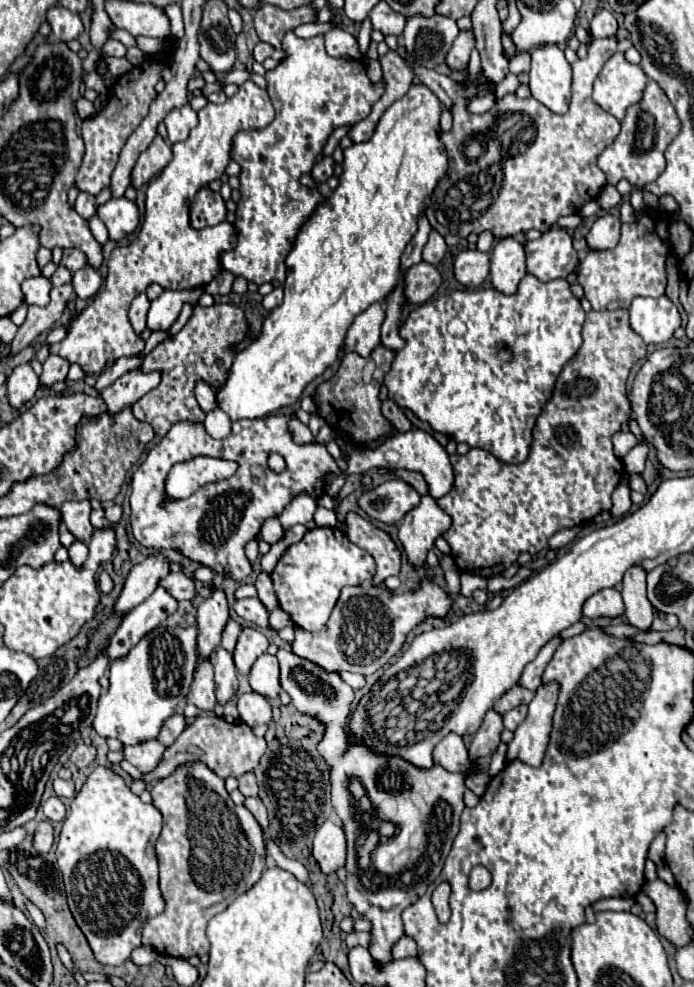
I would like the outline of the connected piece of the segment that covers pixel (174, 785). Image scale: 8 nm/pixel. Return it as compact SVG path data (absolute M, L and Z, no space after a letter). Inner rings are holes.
M204 762L178 766L168 778L158 780L150 794L164 816L156 856L166 908L160 916L148 918L142 944L166 956L202 956L210 948L206 938L208 920L226 910L244 890L250 890L266 868L262 828L246 808L234 806L224 780L212 774Z

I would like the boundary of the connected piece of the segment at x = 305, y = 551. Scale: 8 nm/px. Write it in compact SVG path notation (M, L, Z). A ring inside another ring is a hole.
M314 528L314 530L306 532L306 536L302 538L300 544L290 546L286 550L286 554L280 558L278 566L274 568L274 572L270 576L274 580L274 590L276 590L280 608L292 618L294 626L314 632L314 630L322 630L326 626L330 612L340 596L340 590L344 586L358 586L364 580L372 580L374 570L376 570L374 558L368 552L360 550L356 544L352 544L340 528Z

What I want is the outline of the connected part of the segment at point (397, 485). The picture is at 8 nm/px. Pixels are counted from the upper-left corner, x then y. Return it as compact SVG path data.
M388 480L358 498L358 506L370 520L398 524L420 502L420 494L404 480Z

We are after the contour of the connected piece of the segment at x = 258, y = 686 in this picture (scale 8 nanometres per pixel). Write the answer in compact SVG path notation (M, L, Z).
M262 654L256 660L256 664L252 666L252 672L250 672L248 678L250 678L252 690L262 694L268 700L276 698L282 692L280 690L280 670L278 670L276 656Z

